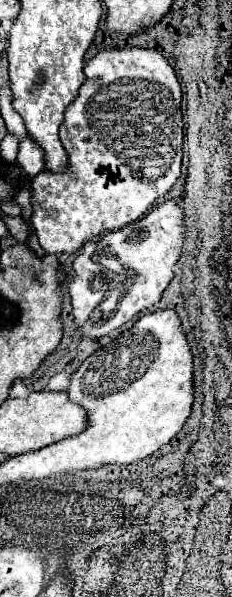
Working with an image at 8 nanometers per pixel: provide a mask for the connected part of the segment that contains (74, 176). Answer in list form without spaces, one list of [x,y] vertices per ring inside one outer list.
[[[103,48],[97,52],[97,56],[93,56],[87,64],[85,64],[85,76],[87,80],[83,82],[83,86],[79,88],[77,98],[69,104],[67,108],[67,122],[63,122],[61,126],[61,142],[63,148],[67,150],[69,156],[69,166],[65,172],[55,174],[51,170],[45,170],[43,174],[37,174],[35,178],[31,178],[31,228],[35,230],[41,248],[47,254],[75,254],[83,248],[85,242],[93,242],[97,238],[101,238],[103,232],[111,232],[111,230],[119,230],[125,224],[135,222],[137,218],[141,218],[143,214],[151,212],[151,208],[155,206],[157,200],[161,200],[171,186],[175,184],[175,180],[181,174],[181,140],[183,140],[183,112],[181,112],[181,86],[179,80],[175,76],[175,70],[171,68],[171,64],[167,62],[167,58],[163,58],[157,50],[143,50],[143,48]]]

